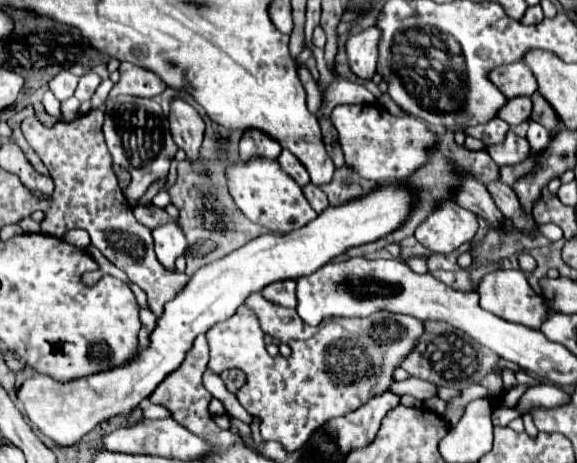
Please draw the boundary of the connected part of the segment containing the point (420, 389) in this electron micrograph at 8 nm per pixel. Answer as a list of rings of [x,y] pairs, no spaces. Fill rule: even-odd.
[[[410,377],[410,379],[406,379],[406,381],[400,381],[400,383],[394,383],[394,385],[390,387],[390,391],[394,391],[396,395],[408,393],[408,395],[412,395],[412,397],[416,397],[416,399],[422,399],[422,401],[438,395],[438,387],[436,387],[434,383],[422,381],[422,379],[414,379],[414,377]]]

